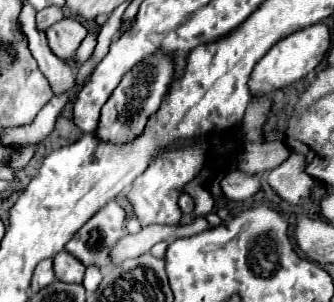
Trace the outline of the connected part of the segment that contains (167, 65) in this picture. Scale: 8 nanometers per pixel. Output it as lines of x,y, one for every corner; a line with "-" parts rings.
153,53
153,57
145,59
141,65
135,65
125,77
121,79
115,93
101,109
101,121
97,127
97,137
111,143
127,143
141,135
147,117
157,111
165,91
169,89
173,77
173,57
165,57
165,53

